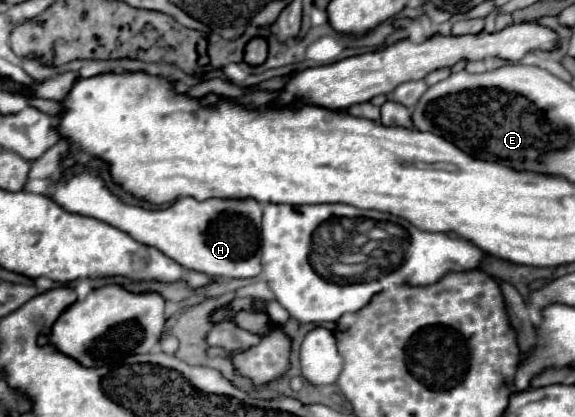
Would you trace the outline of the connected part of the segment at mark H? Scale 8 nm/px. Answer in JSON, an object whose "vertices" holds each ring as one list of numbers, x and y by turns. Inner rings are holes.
{"vertices":[[96,170,82,172,78,176,72,176,70,180,52,180,52,200,58,202,64,210,90,216,96,220,102,220,126,234,130,234,136,242,142,242,146,246,154,246,162,250,168,258,178,262,180,266,210,274,214,278,256,278,262,272,260,264,260,220,262,220,262,206,256,200,222,200,222,198,210,198,210,200,194,200,194,198,178,198,172,206,164,210,144,210,140,206,130,206,120,202,102,182]]}

